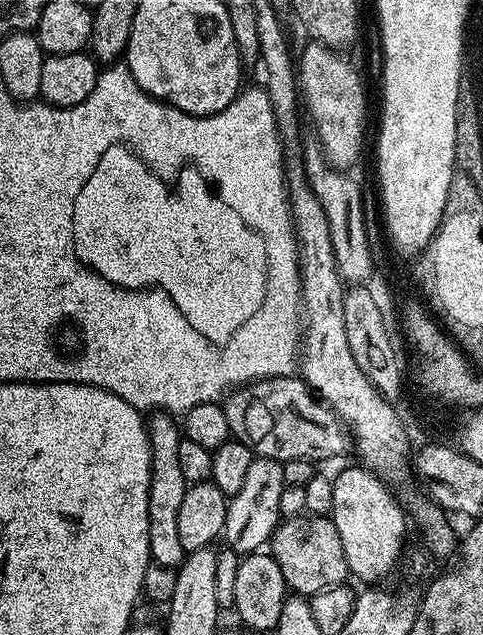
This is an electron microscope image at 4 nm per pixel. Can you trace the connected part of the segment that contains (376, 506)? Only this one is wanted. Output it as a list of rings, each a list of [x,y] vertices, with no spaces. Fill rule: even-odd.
[[[353,464],[333,479],[332,517],[344,544],[346,569],[362,584],[378,584],[394,570],[406,538],[406,514],[387,483],[361,464]]]

